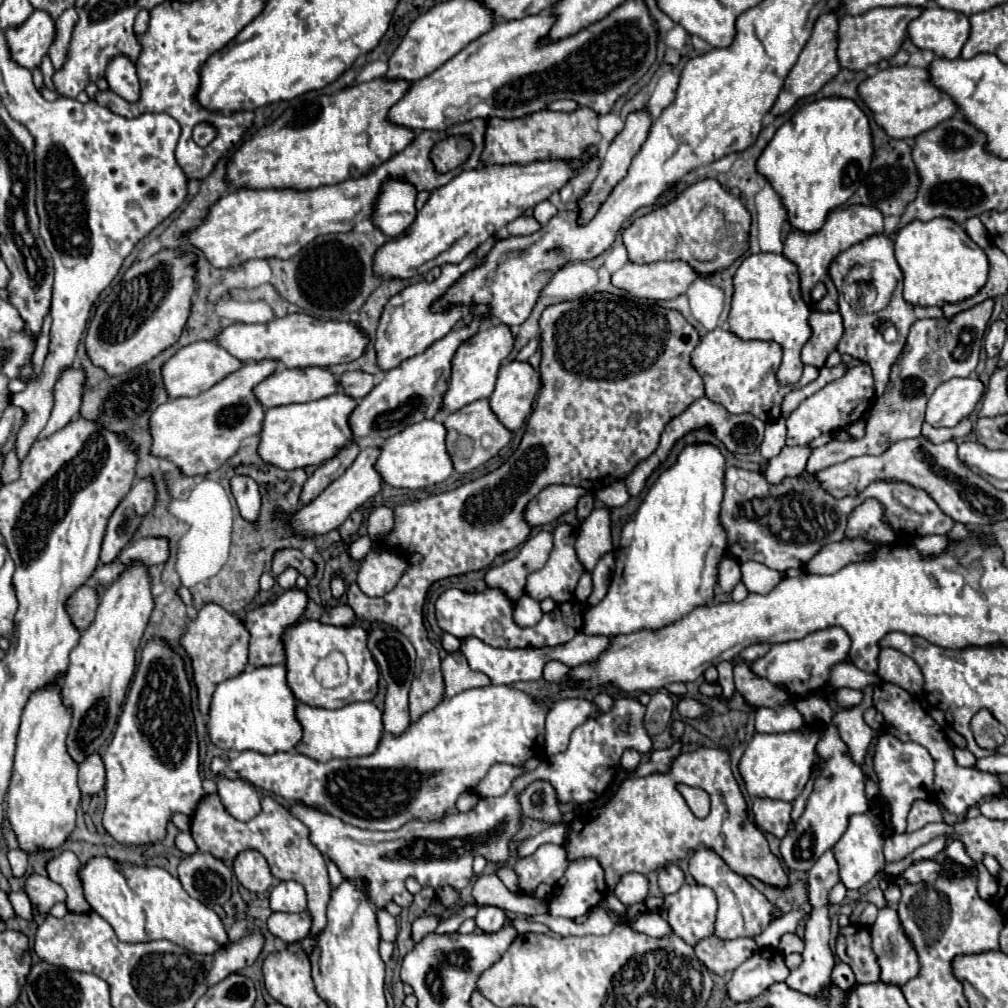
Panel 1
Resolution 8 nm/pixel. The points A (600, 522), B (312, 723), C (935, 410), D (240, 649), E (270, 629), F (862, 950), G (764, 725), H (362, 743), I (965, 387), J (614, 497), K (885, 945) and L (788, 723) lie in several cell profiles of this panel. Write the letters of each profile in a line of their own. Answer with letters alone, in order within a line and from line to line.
A
B H
C I
D
E
F
G L
J
K

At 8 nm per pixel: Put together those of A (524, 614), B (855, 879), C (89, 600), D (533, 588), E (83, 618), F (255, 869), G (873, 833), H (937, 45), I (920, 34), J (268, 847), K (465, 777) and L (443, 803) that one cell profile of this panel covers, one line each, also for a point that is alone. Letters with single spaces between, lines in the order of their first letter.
A
B G
C E
D
F
H I
J
K L

